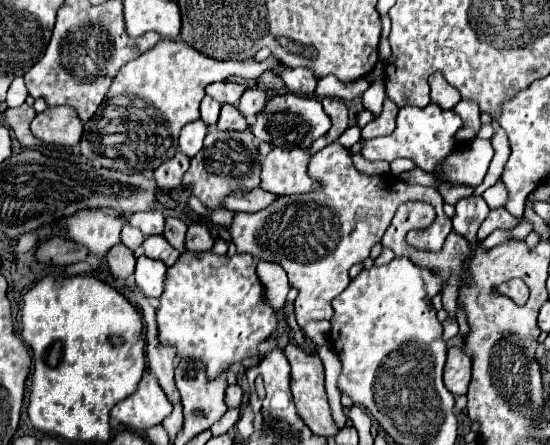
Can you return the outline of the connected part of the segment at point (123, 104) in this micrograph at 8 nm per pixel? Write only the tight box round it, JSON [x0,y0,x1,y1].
[79,40,317,178]

